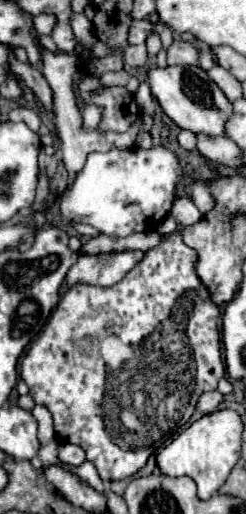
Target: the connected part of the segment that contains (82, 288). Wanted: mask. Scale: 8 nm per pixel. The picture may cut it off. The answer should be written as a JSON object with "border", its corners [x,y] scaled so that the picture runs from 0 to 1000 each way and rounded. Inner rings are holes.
{"border":[[[715,444],[667,455],[642,479],[593,486],[585,502],[480,553],[439,560],[374,553],[285,556],[228,591],[171,654],[81,708],[81,732],[114,747],[122,770],[146,786],[203,798],[236,856],[325,868],[415,934],[504,934],[585,911],[610,883],[748,837],[805,774],[846,759],[878,759],[886,739],[919,732],[886,646],[894,599],[805,541],[797,510],[797,486],[748,475],[740,447]],[[455,650],[545,673],[545,712],[439,724],[390,669]]]}

